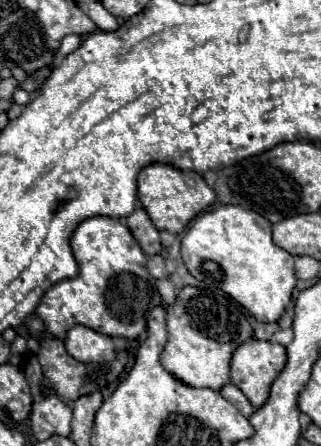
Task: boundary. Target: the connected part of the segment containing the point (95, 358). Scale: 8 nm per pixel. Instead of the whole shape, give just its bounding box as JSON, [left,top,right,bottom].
[64,325,116,363]

